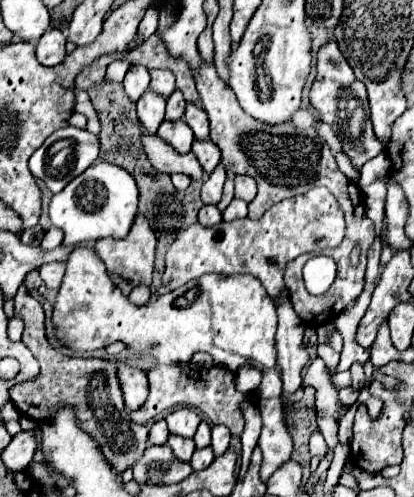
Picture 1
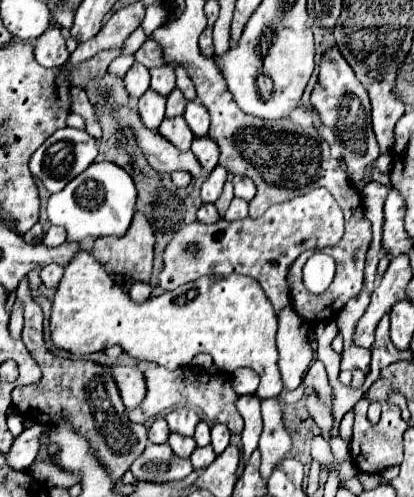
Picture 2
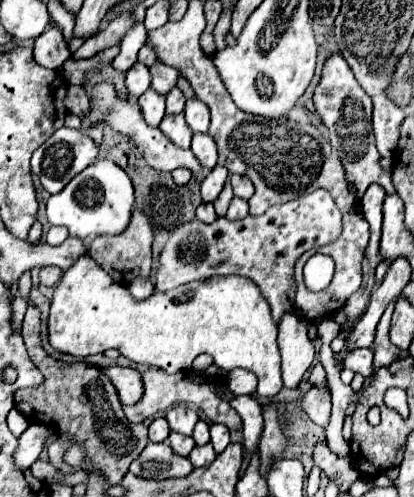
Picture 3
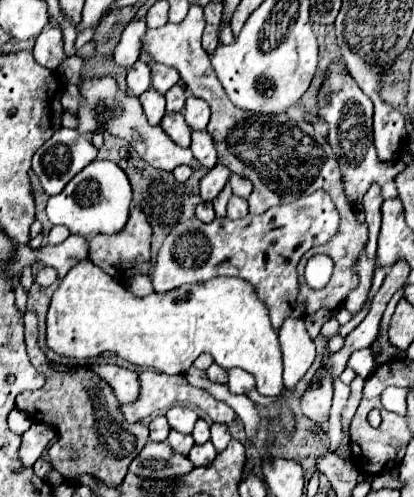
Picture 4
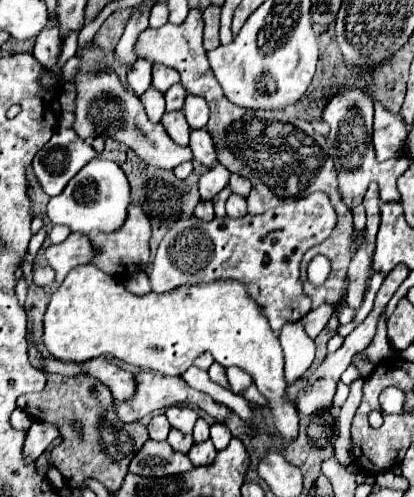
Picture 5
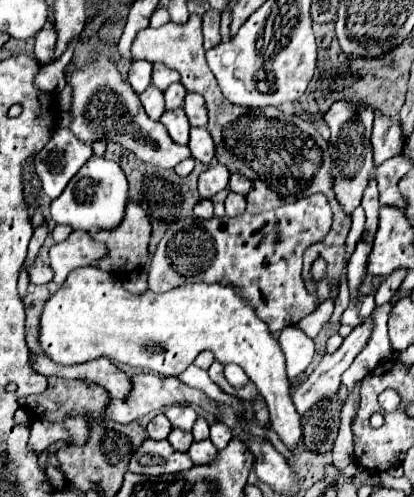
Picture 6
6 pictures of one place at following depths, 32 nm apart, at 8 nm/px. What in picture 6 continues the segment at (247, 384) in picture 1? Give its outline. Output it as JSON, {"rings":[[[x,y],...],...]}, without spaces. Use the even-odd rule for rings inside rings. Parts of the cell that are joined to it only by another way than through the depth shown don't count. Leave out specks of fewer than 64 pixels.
{"rings":[[[226,364],[224,366],[224,378],[234,386],[234,388],[242,388],[248,382],[248,376],[244,374],[244,370],[236,364]]]}

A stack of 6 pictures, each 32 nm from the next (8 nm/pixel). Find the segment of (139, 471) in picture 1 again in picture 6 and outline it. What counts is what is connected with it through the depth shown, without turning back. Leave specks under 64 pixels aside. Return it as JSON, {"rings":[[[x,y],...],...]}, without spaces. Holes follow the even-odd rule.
{"rings":[[[146,438],[142,446],[132,454],[128,470],[136,474],[160,476],[160,474],[174,474],[192,468],[194,462],[186,452],[178,452],[170,446],[168,440],[152,440]]]}

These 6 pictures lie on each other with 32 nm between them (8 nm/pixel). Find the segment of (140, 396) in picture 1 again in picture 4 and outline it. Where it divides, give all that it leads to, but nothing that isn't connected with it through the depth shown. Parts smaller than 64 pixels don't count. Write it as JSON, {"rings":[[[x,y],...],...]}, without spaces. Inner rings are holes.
{"rings":[[[100,362],[88,364],[88,370],[98,374],[112,386],[120,404],[136,400],[136,396],[138,396],[138,374],[136,372],[114,366],[114,364],[100,364]]]}

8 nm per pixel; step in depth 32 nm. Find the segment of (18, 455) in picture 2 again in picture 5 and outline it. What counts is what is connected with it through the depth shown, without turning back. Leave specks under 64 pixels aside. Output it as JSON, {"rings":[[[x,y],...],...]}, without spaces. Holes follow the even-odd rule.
{"rings":[[[34,422],[26,436],[24,454],[32,460],[36,460],[56,438],[62,438],[62,432],[56,424],[50,422]]]}

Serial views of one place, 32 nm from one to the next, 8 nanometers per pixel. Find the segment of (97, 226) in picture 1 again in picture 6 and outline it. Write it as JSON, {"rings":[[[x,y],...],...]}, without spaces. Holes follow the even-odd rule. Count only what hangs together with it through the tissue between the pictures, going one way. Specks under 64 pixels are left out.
{"rings":[[[92,156],[84,168],[68,182],[68,188],[52,202],[50,212],[56,224],[68,224],[74,230],[86,230],[94,234],[96,230],[116,228],[120,218],[124,216],[124,208],[128,202],[128,182],[122,168],[116,162],[106,158]]]}

